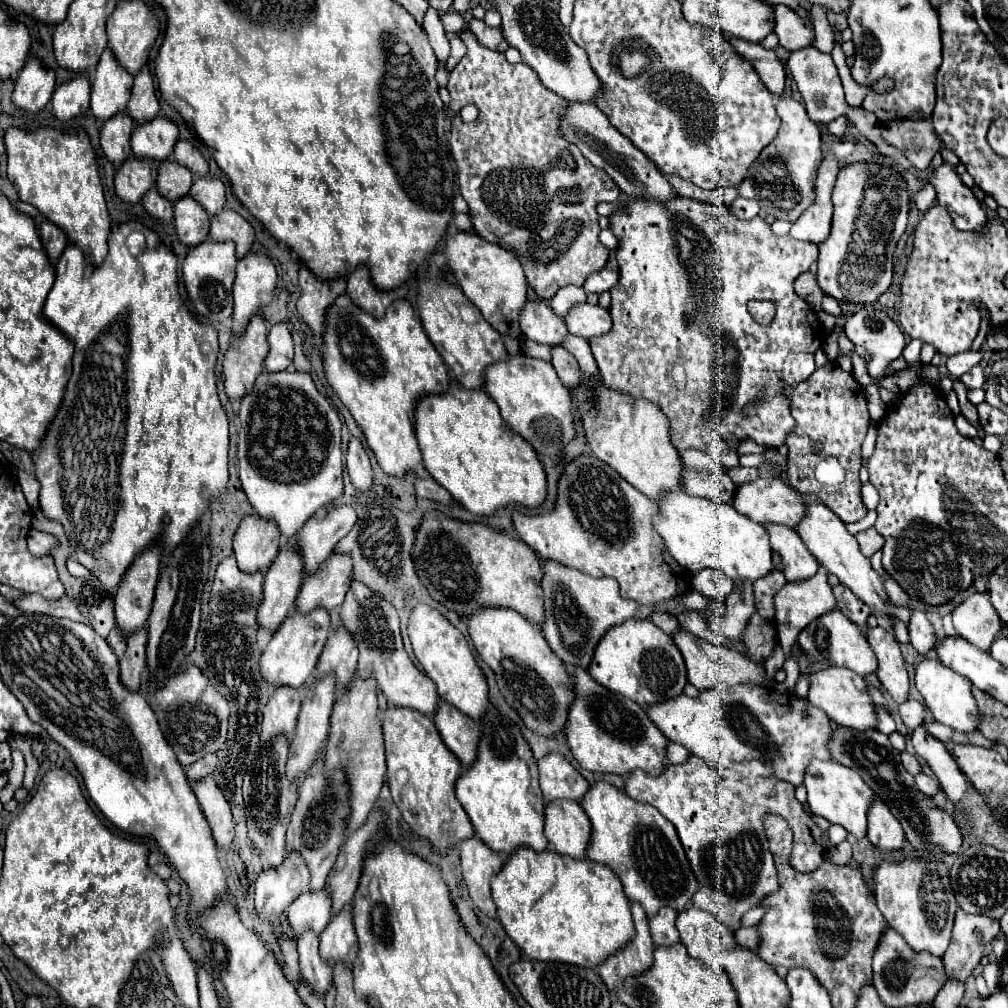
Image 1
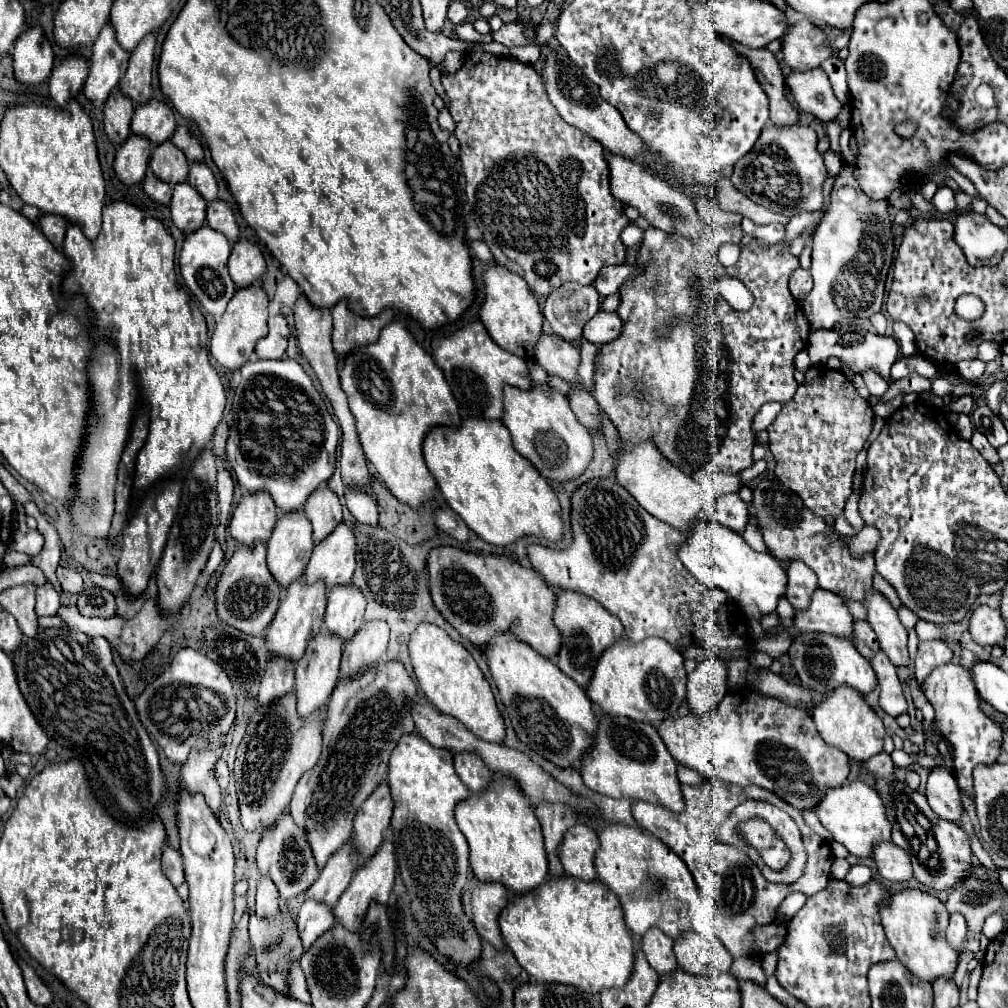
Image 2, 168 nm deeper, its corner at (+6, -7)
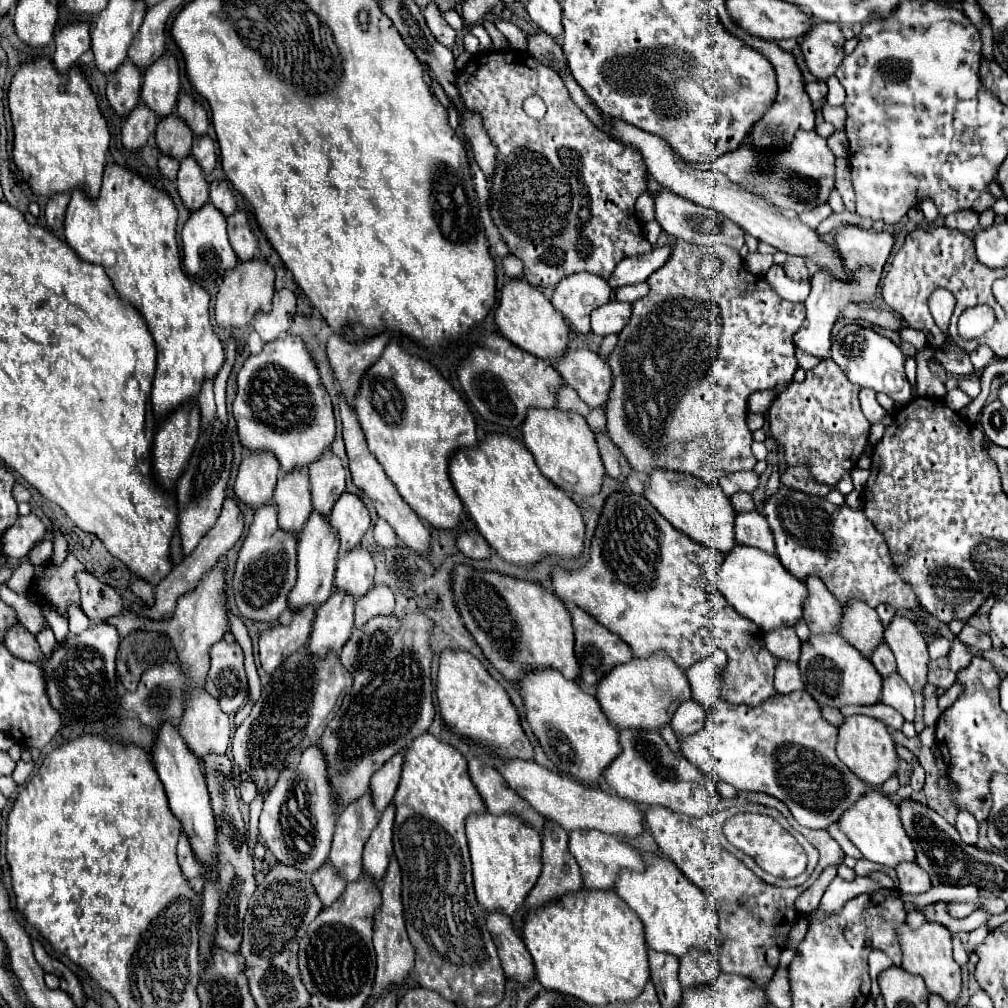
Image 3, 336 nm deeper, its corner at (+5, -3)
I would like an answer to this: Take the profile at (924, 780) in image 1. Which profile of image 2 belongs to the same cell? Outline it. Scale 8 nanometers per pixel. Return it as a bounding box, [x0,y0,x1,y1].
[926,770,962,820]

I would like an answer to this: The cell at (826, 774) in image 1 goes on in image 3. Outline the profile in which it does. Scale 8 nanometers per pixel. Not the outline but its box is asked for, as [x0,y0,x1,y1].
[839,790,917,868]

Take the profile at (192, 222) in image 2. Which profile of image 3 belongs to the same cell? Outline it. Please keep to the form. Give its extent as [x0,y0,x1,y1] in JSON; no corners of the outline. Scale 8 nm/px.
[177,154,209,210]

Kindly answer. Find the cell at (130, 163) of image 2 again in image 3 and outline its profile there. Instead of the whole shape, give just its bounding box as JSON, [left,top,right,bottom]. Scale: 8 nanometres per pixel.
[121,102,159,150]

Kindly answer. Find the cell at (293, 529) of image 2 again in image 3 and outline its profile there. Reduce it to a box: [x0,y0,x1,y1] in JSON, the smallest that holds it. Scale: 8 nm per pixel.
[273,470,313,534]

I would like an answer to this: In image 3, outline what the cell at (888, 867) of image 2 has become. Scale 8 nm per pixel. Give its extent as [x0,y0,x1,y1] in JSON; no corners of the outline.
[897,862,931,894]

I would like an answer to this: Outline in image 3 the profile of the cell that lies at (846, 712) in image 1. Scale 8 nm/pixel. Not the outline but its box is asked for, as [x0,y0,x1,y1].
[837,716,899,786]

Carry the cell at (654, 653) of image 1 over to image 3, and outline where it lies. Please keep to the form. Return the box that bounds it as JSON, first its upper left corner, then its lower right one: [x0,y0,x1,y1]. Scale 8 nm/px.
[597,652,691,730]

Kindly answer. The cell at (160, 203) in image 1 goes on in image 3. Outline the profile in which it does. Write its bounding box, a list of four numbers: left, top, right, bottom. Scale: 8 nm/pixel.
[159,154,179,180]

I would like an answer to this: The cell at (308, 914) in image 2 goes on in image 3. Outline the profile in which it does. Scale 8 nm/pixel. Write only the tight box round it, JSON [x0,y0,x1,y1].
[311,860,347,906]

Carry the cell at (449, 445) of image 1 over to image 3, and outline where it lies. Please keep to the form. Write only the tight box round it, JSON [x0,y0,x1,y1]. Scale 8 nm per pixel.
[449,434,585,568]

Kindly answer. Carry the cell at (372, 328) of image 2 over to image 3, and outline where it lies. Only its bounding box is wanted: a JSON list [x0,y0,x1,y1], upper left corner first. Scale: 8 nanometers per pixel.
[327,332,391,408]

